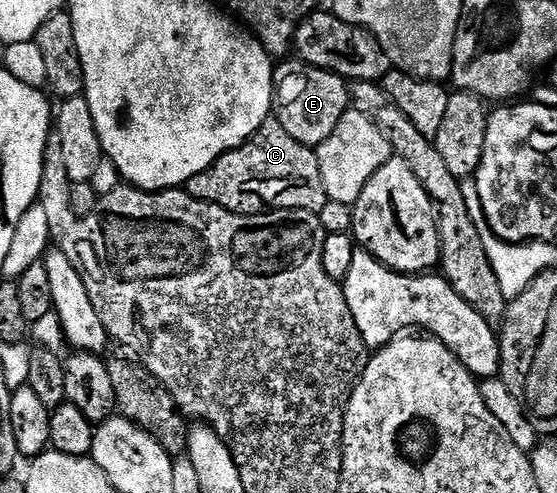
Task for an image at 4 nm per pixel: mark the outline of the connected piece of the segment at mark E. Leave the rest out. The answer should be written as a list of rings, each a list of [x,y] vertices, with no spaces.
[[[298,59],[284,60],[275,70],[273,117],[289,135],[293,135],[293,139],[297,139],[297,143],[318,147],[333,135],[333,127],[341,123],[350,105],[348,82],[336,73],[305,65]]]

